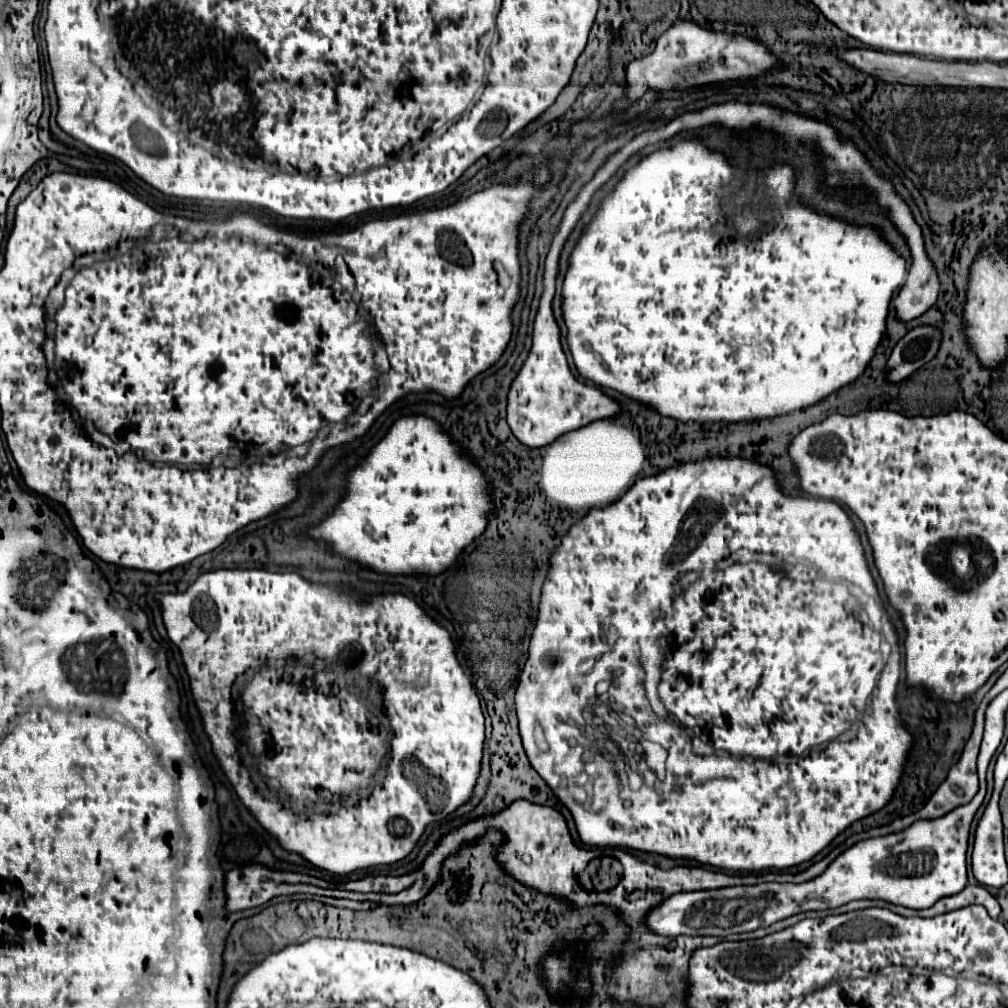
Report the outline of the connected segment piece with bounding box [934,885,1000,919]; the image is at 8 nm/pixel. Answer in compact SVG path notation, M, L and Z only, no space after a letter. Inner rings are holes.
M966 885L958 895L950 895L946 901L944 899L938 901L934 905L934 909L938 909L938 913L946 913L946 911L970 905L970 903L980 903L982 907L986 907L986 911L992 919L998 919L998 915L1000 915L998 901L982 885ZM944 903L946 903L946 907L944 907Z

